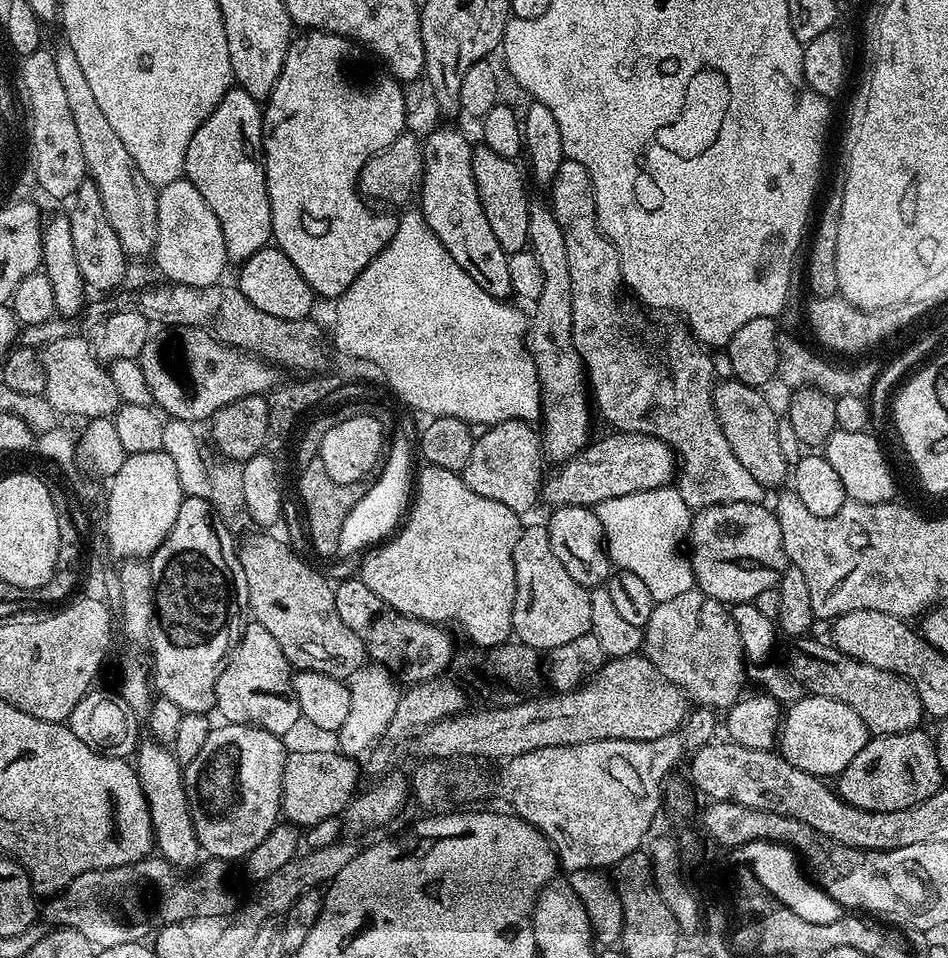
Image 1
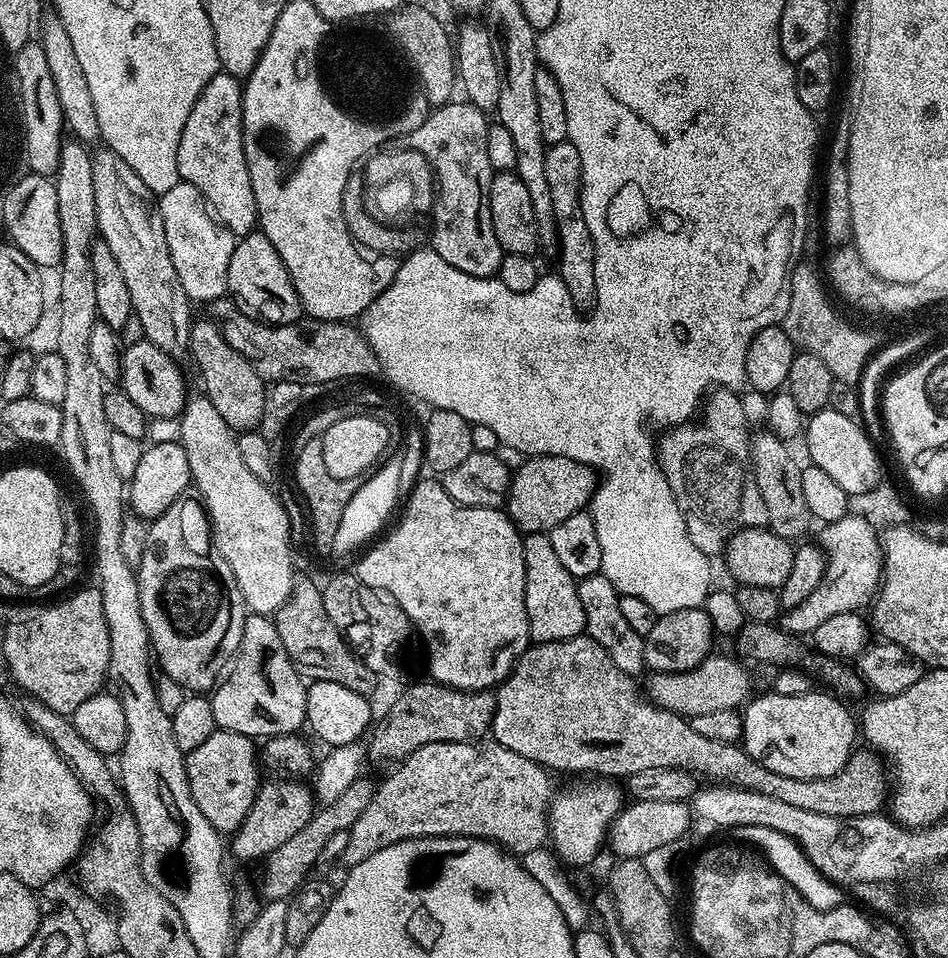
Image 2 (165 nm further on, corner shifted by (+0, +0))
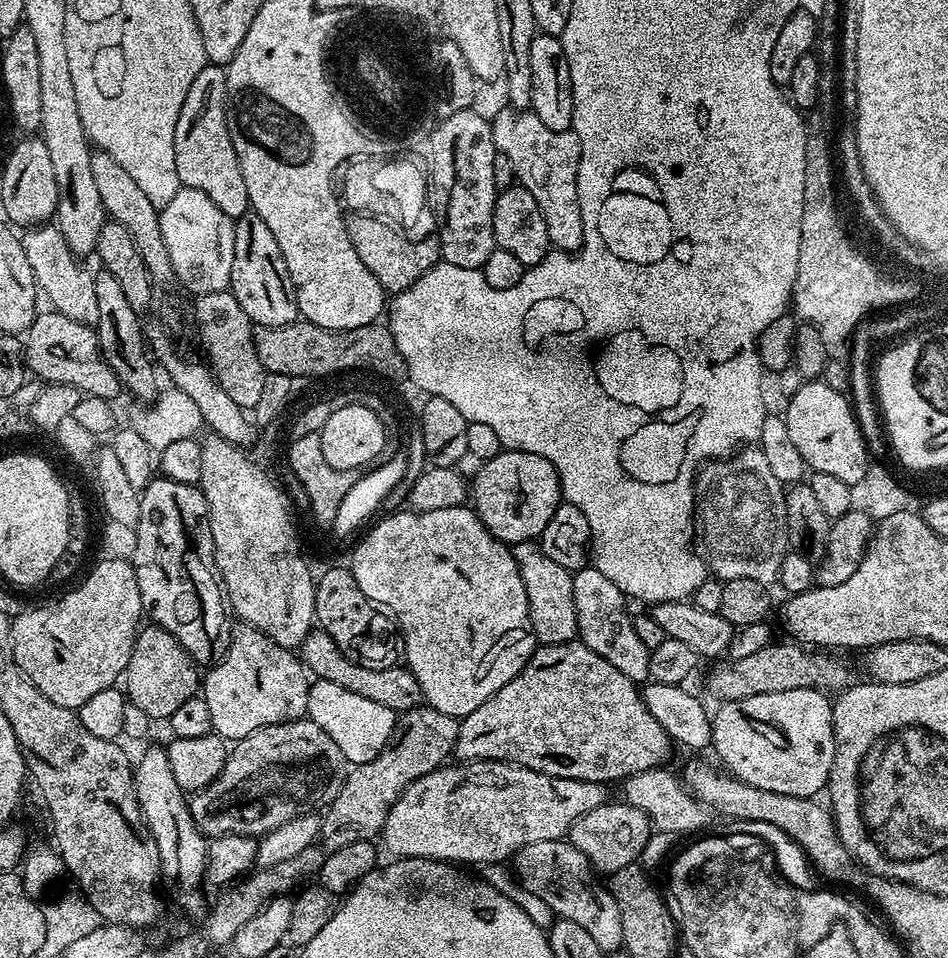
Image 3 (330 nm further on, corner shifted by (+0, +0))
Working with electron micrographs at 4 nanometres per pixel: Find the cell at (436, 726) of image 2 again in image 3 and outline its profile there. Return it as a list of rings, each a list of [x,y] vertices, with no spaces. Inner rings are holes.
[[[425,704],[403,713],[398,720],[397,734],[387,748],[370,762],[353,765],[338,798],[325,809],[320,839],[324,850],[341,849],[356,840],[375,839],[383,831],[389,810],[405,789],[451,757],[459,729],[457,717],[442,714]]]

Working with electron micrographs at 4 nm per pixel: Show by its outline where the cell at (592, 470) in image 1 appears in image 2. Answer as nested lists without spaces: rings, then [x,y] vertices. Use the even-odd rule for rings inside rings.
[[[533,456],[523,461],[520,469],[510,476],[506,511],[521,533],[552,531],[558,522],[566,522],[570,514],[587,509],[592,493],[598,487],[598,476],[593,469],[565,456]]]

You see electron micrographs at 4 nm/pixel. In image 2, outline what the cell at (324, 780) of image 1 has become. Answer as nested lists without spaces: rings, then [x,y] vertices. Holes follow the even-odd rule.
[[[265,779],[261,783],[259,790],[256,791],[256,797],[250,806],[250,810],[246,814],[246,818],[231,837],[231,840],[233,839],[232,848],[230,844],[231,855],[233,852],[240,860],[263,861],[274,850],[278,850],[278,846],[282,846],[282,842],[294,838],[294,834],[298,834],[298,830],[302,830],[302,826],[306,826],[306,822],[310,822],[313,811],[314,792],[309,785],[307,788],[304,784],[279,784],[276,780]]]

